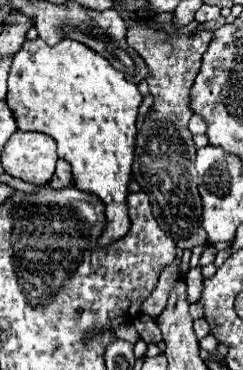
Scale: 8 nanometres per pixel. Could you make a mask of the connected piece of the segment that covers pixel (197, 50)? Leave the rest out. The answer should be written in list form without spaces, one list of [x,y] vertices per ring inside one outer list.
[[[135,16],[133,26],[127,30],[127,44],[139,52],[139,56],[145,60],[145,64],[149,68],[147,84],[149,84],[149,92],[155,98],[151,110],[147,112],[147,116],[141,124],[139,134],[137,134],[133,178],[141,186],[141,190],[149,196],[157,224],[165,230],[167,236],[171,236],[175,240],[177,248],[181,248],[181,250],[191,250],[191,248],[207,242],[207,236],[205,236],[205,230],[201,224],[201,196],[197,192],[197,170],[193,164],[197,148],[193,144],[193,134],[189,132],[187,124],[189,124],[189,118],[193,116],[193,110],[189,106],[189,92],[191,92],[191,86],[195,82],[195,76],[199,74],[201,60],[209,48],[211,36],[213,36],[213,32],[205,30],[205,32],[199,32],[197,36],[183,34],[183,36],[169,38],[167,34],[149,28],[147,20],[137,20],[137,16]]]

